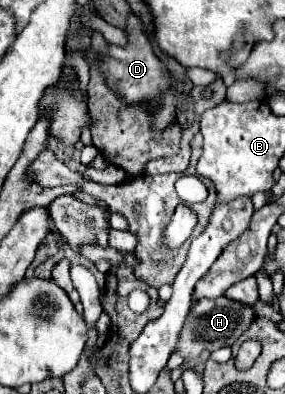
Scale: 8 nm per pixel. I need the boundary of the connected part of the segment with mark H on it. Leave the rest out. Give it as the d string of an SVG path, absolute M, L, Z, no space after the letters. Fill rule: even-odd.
M219 297L219 299L199 299L197 305L189 311L187 319L185 319L185 327L181 331L181 339L179 339L179 351L185 359L189 359L191 363L197 361L197 357L209 349L219 349L219 347L231 347L233 339L237 339L255 319L255 309L253 307L245 307L241 303L233 303L227 297Z

